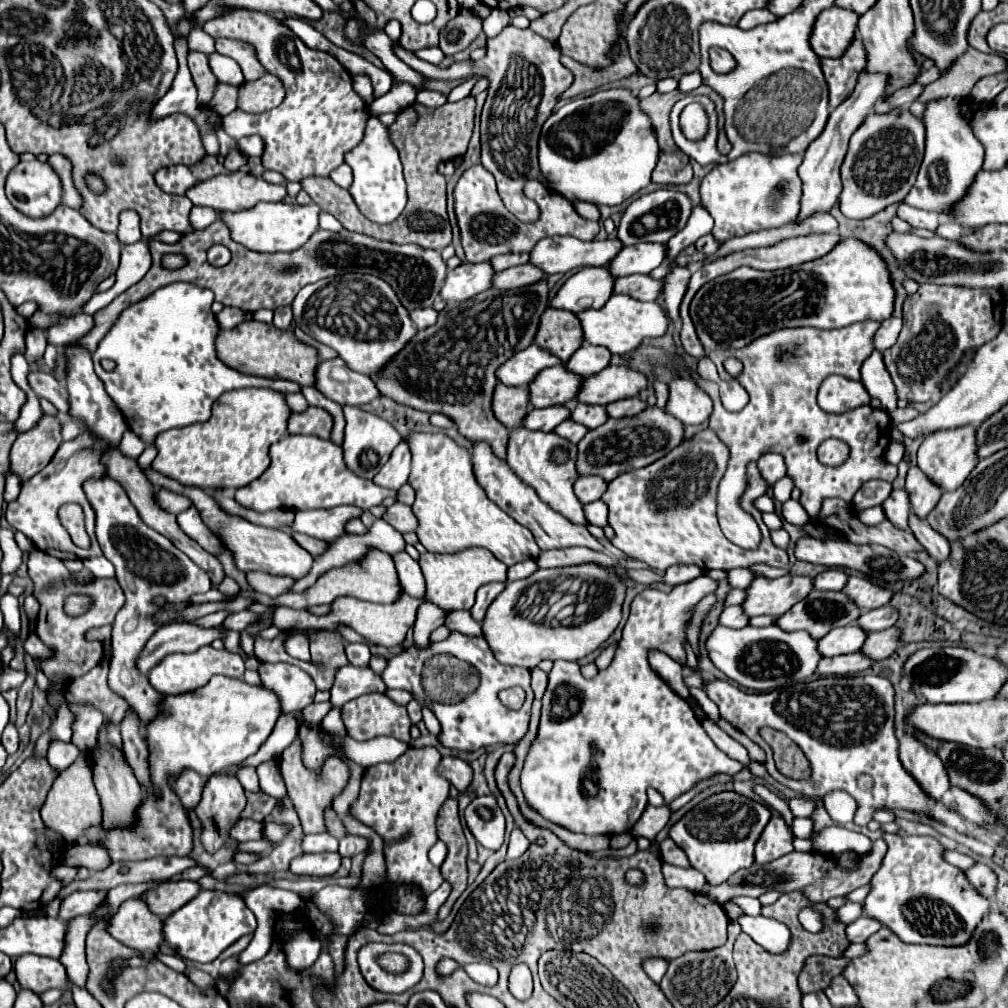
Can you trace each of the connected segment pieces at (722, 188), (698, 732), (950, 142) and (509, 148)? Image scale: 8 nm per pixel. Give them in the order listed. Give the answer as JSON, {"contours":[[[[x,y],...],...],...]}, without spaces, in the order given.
{"contours":[[[[758,152],[744,154],[728,164],[716,166],[700,186],[702,204],[714,218],[712,236],[718,242],[726,242],[734,236],[744,236],[758,230],[780,228],[792,222],[800,212],[802,182],[798,178],[798,166],[802,154],[764,156]]],[[[702,574],[698,578],[694,578],[692,582],[686,582],[686,584],[680,584],[680,586],[674,586],[672,592],[662,592],[658,588],[646,588],[644,592],[640,592],[632,606],[630,606],[630,616],[628,616],[628,622],[624,626],[624,632],[622,632],[622,640],[616,648],[616,654],[614,654],[614,660],[612,664],[606,668],[606,670],[600,670],[594,678],[586,680],[582,674],[580,674],[580,666],[578,662],[568,662],[568,660],[556,660],[552,670],[548,672],[548,688],[546,688],[546,694],[542,698],[542,720],[540,720],[540,730],[538,730],[538,736],[528,752],[528,758],[526,758],[526,764],[524,764],[524,770],[522,770],[522,790],[524,790],[524,796],[526,800],[530,802],[530,806],[534,810],[538,810],[544,818],[572,830],[572,832],[582,832],[582,834],[608,834],[608,836],[614,836],[614,834],[622,834],[622,832],[628,832],[636,822],[638,818],[642,816],[644,812],[644,802],[646,802],[646,790],[652,786],[656,788],[662,796],[664,796],[664,802],[670,804],[672,800],[676,800],[678,796],[682,796],[684,792],[688,792],[696,782],[704,780],[704,778],[710,778],[712,774],[716,772],[726,772],[726,774],[736,774],[742,770],[742,764],[728,758],[722,750],[716,748],[716,744],[710,740],[710,736],[706,734],[706,730],[700,726],[698,718],[694,716],[692,712],[692,706],[680,698],[648,664],[648,652],[650,650],[660,650],[664,654],[668,654],[672,660],[676,660],[680,666],[682,666],[682,658],[680,658],[680,642],[682,646],[686,646],[686,628],[688,628],[688,622],[692,618],[692,612],[694,612],[694,606],[708,594],[714,594],[718,588],[718,582],[712,580],[710,576]]],[[[940,98],[928,102],[928,108],[924,112],[924,126],[926,126],[926,154],[916,178],[916,184],[912,186],[910,194],[904,198],[906,204],[922,210],[938,212],[940,216],[950,214],[950,210],[964,198],[968,192],[968,186],[974,182],[974,176],[982,168],[984,160],[984,148],[974,138],[970,124],[960,116],[958,112],[960,98]]],[[[508,24],[496,38],[486,40],[486,56],[472,62],[456,62],[450,68],[440,68],[428,64],[416,54],[394,44],[396,56],[412,66],[416,72],[430,80],[452,80],[472,74],[482,74],[490,80],[488,98],[482,110],[482,166],[494,174],[498,182],[498,192],[504,198],[506,208],[522,222],[538,220],[536,202],[528,200],[524,194],[524,182],[538,180],[544,182],[538,166],[538,138],[544,120],[552,114],[552,108],[562,94],[572,84],[572,72],[560,64],[560,50],[554,42],[540,38],[530,28],[520,30]]]]}

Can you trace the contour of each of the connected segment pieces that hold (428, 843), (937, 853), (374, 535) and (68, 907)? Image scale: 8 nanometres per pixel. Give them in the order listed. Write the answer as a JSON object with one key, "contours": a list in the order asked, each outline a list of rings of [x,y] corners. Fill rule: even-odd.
{"contours":[[[[410,748],[398,760],[370,766],[362,776],[360,798],[354,804],[354,816],[370,826],[384,842],[384,858],[388,866],[388,884],[412,884],[424,894],[434,892],[442,882],[440,868],[428,860],[428,850],[438,842],[436,814],[448,798],[448,780],[438,774],[440,752],[436,748]],[[410,834],[406,840],[400,836]]],[[[882,834],[890,840],[890,850],[872,878],[872,892],[864,900],[864,914],[884,922],[902,942],[960,946],[970,940],[972,930],[988,914],[988,898],[968,882],[966,872],[944,860],[944,846],[932,836],[896,836]]],[[[378,518],[370,528],[370,548],[382,550],[388,554],[396,554],[396,550],[404,550],[402,534],[392,528],[384,518]]],[[[74,892],[72,896],[62,900],[58,918],[68,924],[72,918],[92,912],[102,902],[104,896],[106,896],[106,892]]]]}

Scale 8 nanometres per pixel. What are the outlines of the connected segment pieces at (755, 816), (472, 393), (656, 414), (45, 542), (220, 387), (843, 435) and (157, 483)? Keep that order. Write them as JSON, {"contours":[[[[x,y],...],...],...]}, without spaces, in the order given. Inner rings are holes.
{"contours":[[[[720,792],[696,808],[670,828],[670,838],[686,852],[688,860],[700,870],[710,884],[726,882],[736,870],[754,864],[754,844],[770,820],[770,808],[736,792]]],[[[546,280],[524,286],[520,290],[496,290],[490,288],[482,294],[476,294],[474,298],[468,298],[464,302],[448,302],[446,308],[440,312],[440,318],[434,326],[420,330],[416,338],[388,364],[388,368],[374,378],[378,390],[406,406],[412,406],[416,410],[424,412],[442,412],[450,416],[460,434],[464,434],[468,440],[484,440],[492,446],[494,454],[500,458],[506,458],[506,444],[508,444],[508,428],[500,424],[492,412],[492,394],[498,384],[496,370],[512,358],[512,354],[528,348],[534,338],[540,324],[540,316],[548,306],[548,286]]],[[[650,406],[644,412],[632,416],[632,418],[610,418],[606,424],[590,430],[578,444],[578,474],[580,476],[588,476],[588,474],[596,474],[602,476],[606,482],[614,480],[618,474],[624,474],[628,470],[636,470],[642,466],[648,466],[650,462],[654,462],[656,458],[666,456],[672,448],[676,448],[680,442],[684,440],[684,426],[678,418],[672,418],[668,412],[660,410],[658,406]]],[[[80,434],[76,440],[72,442],[64,442],[58,452],[54,454],[54,458],[50,460],[50,464],[46,468],[42,468],[38,474],[34,474],[30,480],[22,482],[22,490],[20,496],[8,504],[6,508],[6,520],[10,522],[10,526],[14,530],[24,532],[38,550],[56,556],[60,560],[72,560],[72,558],[80,558],[86,560],[90,556],[102,556],[102,550],[98,546],[98,540],[94,536],[94,510],[86,500],[86,494],[82,490],[82,482],[88,478],[100,478],[106,474],[106,468],[100,462],[100,452],[104,446],[98,444],[98,440],[92,440],[90,434]],[[66,502],[76,502],[82,506],[84,510],[84,522],[86,522],[86,532],[92,540],[90,550],[82,550],[78,548],[64,526],[60,526],[58,520],[58,508]]],[[[174,282],[164,288],[158,288],[152,296],[128,306],[122,312],[122,316],[118,318],[118,322],[112,326],[112,330],[100,340],[96,352],[92,354],[96,374],[104,382],[106,392],[112,396],[112,400],[122,410],[128,428],[132,432],[136,432],[144,440],[144,444],[152,444],[156,440],[156,436],[168,428],[206,422],[212,414],[212,404],[224,392],[250,387],[272,388],[272,390],[282,393],[296,393],[301,390],[296,382],[290,380],[246,376],[246,374],[240,374],[238,370],[232,370],[230,366],[222,364],[220,358],[216,356],[216,346],[214,346],[220,326],[216,322],[216,316],[210,310],[212,302],[214,302],[212,290],[190,286],[184,282]],[[102,358],[114,360],[116,370],[106,372],[100,366]]],[[[874,320],[834,330],[782,328],[756,338],[756,342],[750,342],[740,350],[716,350],[708,354],[716,364],[722,380],[732,378],[722,366],[724,358],[736,356],[744,364],[744,372],[740,374],[738,382],[750,394],[750,402],[744,410],[728,412],[726,408],[722,408],[718,384],[696,378],[696,384],[714,400],[710,428],[730,448],[728,470],[718,488],[718,520],[724,536],[730,542],[748,550],[758,548],[760,544],[758,524],[740,506],[740,498],[747,487],[748,462],[758,460],[766,452],[778,452],[784,456],[788,476],[792,476],[796,488],[802,490],[800,504],[806,508],[810,518],[816,518],[824,498],[842,498],[846,502],[852,502],[856,490],[864,482],[872,478],[892,482],[896,478],[896,468],[892,464],[884,464],[878,458],[885,453],[890,440],[889,416],[884,410],[860,406],[844,414],[828,414],[816,404],[816,394],[822,378],[828,378],[832,374],[844,378],[860,378],[862,362],[874,352],[874,334],[878,328],[880,322]],[[826,438],[838,438],[850,446],[850,458],[842,466],[832,468],[818,462],[816,450]]],[[[146,468],[144,470],[146,478],[150,478],[150,482],[154,484],[155,488],[168,488],[178,494],[184,494],[192,500],[192,504],[200,510],[204,522],[216,530],[216,534],[220,534],[226,542],[226,548],[234,554],[236,558],[236,566],[244,572],[250,572],[250,570],[260,570],[260,572],[268,572],[268,574],[276,574],[276,576],[290,576],[294,580],[298,578],[304,578],[310,568],[312,568],[312,562],[314,562],[314,556],[308,554],[302,546],[298,546],[298,542],[294,542],[292,534],[290,532],[284,532],[284,530],[272,530],[272,528],[264,528],[264,526],[256,526],[256,524],[250,524],[248,520],[244,518],[238,518],[238,516],[230,516],[230,514],[224,514],[218,504],[208,496],[204,494],[204,490],[200,488],[188,488],[188,486],[180,486],[178,481],[171,478],[164,478],[160,476],[156,470]]]]}

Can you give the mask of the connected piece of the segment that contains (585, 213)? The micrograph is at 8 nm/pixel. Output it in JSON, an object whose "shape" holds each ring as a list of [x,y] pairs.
{"shape":[[[576,202],[574,208],[576,208],[576,212],[578,212],[582,218],[586,218],[586,220],[600,220],[600,210],[598,210],[596,206],[592,206],[592,204]]]}

